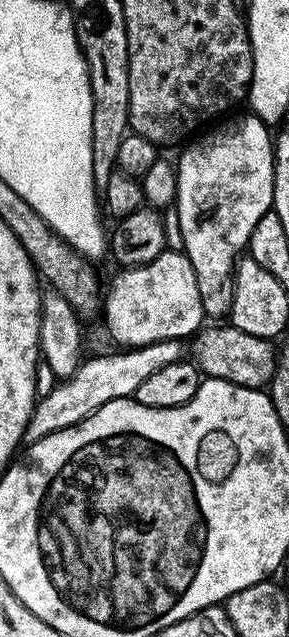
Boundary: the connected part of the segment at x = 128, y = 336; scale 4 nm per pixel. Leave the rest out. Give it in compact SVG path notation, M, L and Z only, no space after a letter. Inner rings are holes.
M164 250L157 259L140 268L123 268L108 288L106 285L101 308L104 313L107 311L107 332L115 343L112 345L140 348L162 340L191 338L199 331L205 313L193 266L182 251L171 251Z

